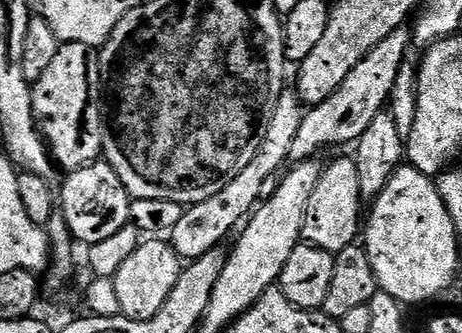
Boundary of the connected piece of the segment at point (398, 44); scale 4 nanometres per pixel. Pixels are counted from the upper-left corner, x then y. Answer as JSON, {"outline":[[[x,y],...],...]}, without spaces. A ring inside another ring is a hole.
{"outline":[[[403,25],[388,33],[388,37],[380,41],[380,45],[376,45],[376,49],[372,49],[372,53],[368,53],[368,57],[364,57],[364,61],[360,61],[352,73],[348,73],[348,77],[344,77],[340,89],[336,89],[332,97],[323,103],[313,104],[305,112],[300,133],[292,143],[290,159],[299,165],[307,159],[321,156],[321,151],[329,147],[338,147],[341,143],[357,144],[364,129],[368,129],[368,125],[372,125],[372,121],[376,121],[378,114],[389,104],[394,94],[396,77],[407,62],[406,50],[411,50],[411,47],[412,31],[409,26]]]}

